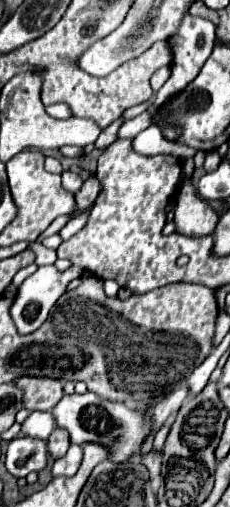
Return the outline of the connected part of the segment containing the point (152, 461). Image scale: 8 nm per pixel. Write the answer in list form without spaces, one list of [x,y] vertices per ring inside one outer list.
[[[151,450],[148,454],[143,455],[141,452],[138,453],[142,463],[145,464],[147,467],[150,478],[155,478],[158,476],[161,472],[161,466],[162,466],[162,457],[163,457],[163,451],[156,452],[154,450]]]

